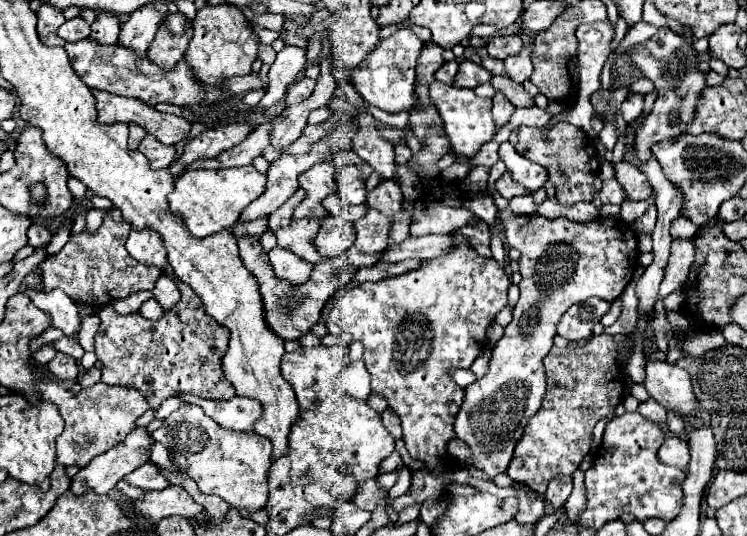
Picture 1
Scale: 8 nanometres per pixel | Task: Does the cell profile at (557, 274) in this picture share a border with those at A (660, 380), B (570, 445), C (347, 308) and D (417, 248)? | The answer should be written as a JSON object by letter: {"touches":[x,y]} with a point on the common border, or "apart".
{"A":"apart","B":{"touches":[536,412]},"C":{"touches":[457,413]},"D":"apart"}

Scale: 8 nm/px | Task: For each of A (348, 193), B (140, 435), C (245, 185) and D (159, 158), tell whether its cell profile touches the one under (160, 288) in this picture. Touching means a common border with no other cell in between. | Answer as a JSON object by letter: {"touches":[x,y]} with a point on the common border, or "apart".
{"A":"apart","B":"apart","C":"apart","D":"apart"}

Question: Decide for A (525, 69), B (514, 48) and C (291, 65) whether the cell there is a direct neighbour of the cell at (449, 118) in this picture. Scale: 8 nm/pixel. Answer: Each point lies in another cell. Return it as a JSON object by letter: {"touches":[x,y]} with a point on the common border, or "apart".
{"A":"apart","B":"apart","C":"apart"}

